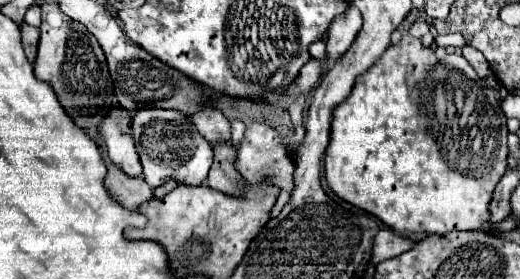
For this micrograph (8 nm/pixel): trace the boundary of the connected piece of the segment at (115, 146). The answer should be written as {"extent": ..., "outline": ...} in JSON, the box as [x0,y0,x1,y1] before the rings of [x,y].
{"extent":[99,108,143,176],"outline":[[[113,108],[107,118],[101,122],[99,132],[105,140],[105,148],[109,158],[127,174],[127,176],[143,176],[141,162],[131,138],[131,112],[123,108]]]}

